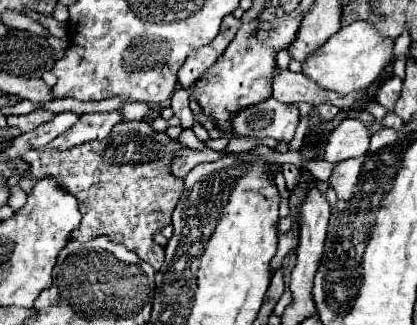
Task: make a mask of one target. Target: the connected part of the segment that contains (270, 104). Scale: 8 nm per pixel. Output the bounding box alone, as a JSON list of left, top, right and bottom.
[231,98,299,142]

